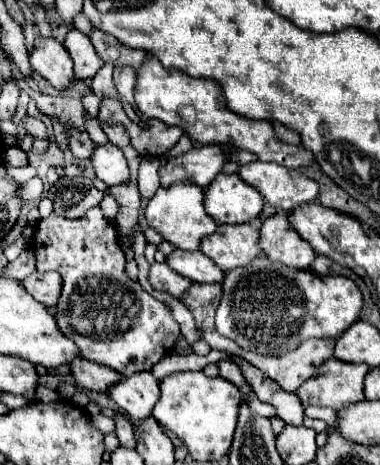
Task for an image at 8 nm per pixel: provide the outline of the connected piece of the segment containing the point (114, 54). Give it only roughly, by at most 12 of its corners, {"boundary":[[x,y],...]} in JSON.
{"boundary":[[92,28],[96,52],[104,62],[138,68],[142,50],[122,46],[114,36]]}

